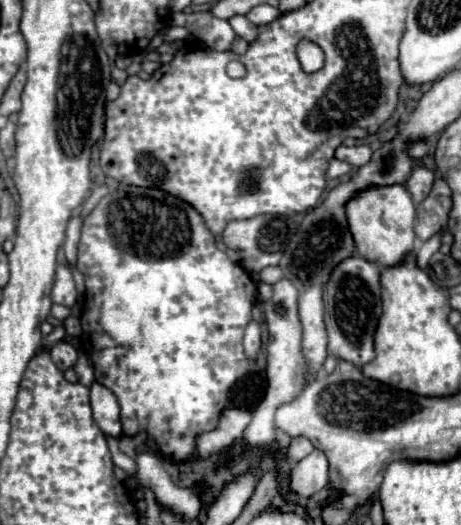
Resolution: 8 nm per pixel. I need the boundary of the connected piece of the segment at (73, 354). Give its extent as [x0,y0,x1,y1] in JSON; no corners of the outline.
[51,340,77,370]

